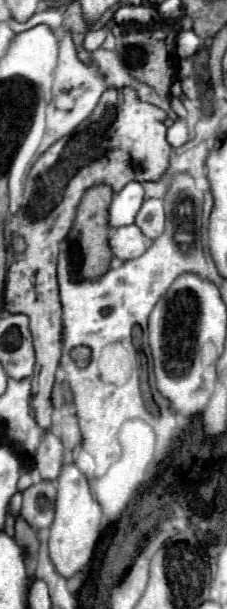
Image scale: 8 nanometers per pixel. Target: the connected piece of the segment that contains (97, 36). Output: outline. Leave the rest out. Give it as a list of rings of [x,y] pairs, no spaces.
[[[111,22],[105,26],[105,28],[101,28],[101,30],[91,30],[91,32],[87,32],[87,36],[85,36],[85,42],[83,42],[83,46],[85,46],[85,50],[87,52],[93,52],[93,50],[97,50],[101,44],[103,44],[103,40],[105,40],[105,34],[107,34],[107,30],[111,28]]]

